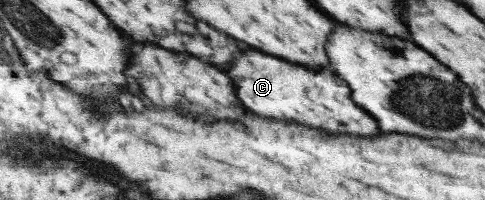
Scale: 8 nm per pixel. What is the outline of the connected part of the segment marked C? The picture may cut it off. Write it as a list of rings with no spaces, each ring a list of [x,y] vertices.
[[[247,49],[237,55],[229,75],[233,75],[233,83],[237,83],[241,101],[259,115],[295,121],[329,133],[375,135],[377,131],[377,123],[349,99],[349,87],[345,87],[345,83],[341,83],[341,79],[337,79],[337,75],[329,69],[313,73],[311,69],[291,65],[255,49]]]

